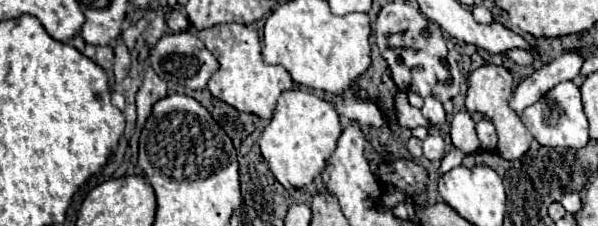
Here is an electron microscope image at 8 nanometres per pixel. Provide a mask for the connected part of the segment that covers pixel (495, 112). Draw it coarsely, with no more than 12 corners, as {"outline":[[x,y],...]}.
{"outline":[[485,64],[469,76],[465,106],[501,132],[497,152],[521,158],[533,142],[509,108],[513,76]]}

